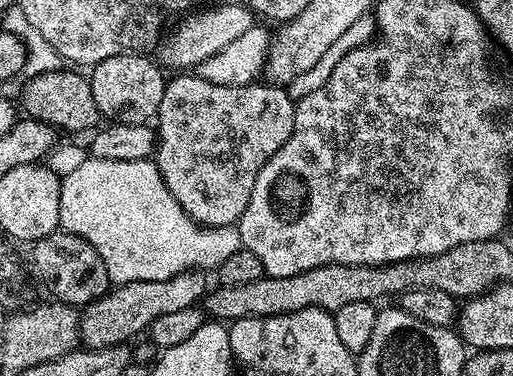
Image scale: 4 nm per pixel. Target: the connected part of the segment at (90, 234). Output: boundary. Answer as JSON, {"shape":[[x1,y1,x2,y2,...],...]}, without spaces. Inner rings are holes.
{"shape":[[88,158,84,164,77,167,72,174,61,177,61,182,60,218,58,219,61,231,76,234,81,240,87,240,87,242,94,247,96,254,100,254,100,258,104,258,104,270,108,270,108,278,110,279,111,285,117,286,119,284,127,284,128,282,156,282,157,280,167,280,181,272,214,270,217,269,218,265,224,262,224,258,228,258,228,254,236,254,236,250,240,246,237,227,212,228,203,226,197,224,196,221,182,209,176,202,176,198,172,198,168,186,162,180,158,165,153,159,141,160,140,162,108,162,107,160]]}

